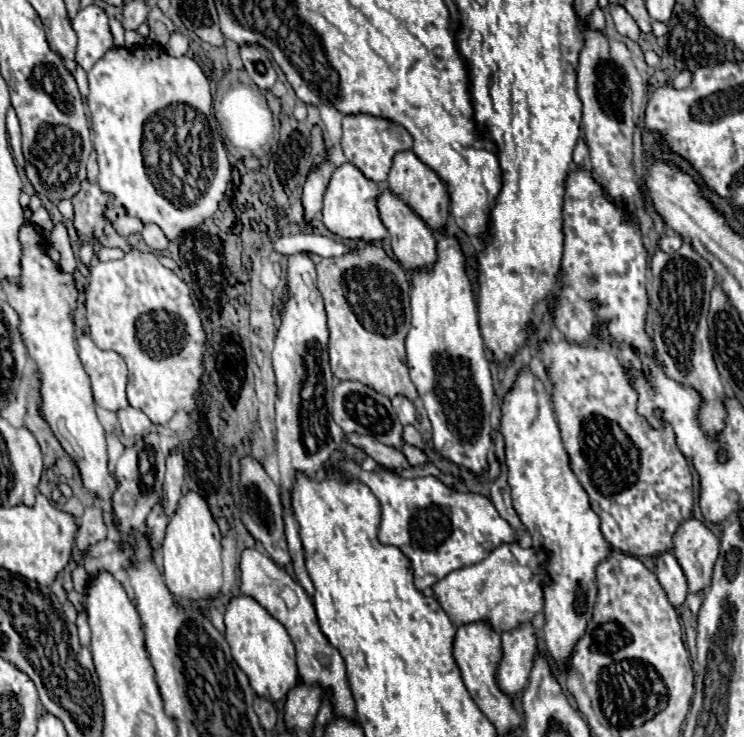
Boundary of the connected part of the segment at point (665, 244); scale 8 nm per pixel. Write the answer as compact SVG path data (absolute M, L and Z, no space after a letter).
M664 235L660 239L660 249L662 251L678 251L682 247L682 237L680 235Z

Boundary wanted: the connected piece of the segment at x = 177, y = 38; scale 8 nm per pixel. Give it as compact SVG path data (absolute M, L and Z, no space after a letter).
M184 33L172 35L172 39L166 45L166 52L170 53L172 57L182 57L182 55L186 55L186 51L188 51L188 35L184 35Z

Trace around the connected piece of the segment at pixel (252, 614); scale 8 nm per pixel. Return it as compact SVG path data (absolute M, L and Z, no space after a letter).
M246 595L230 601L224 613L224 623L226 641L232 649L232 657L238 667L248 675L250 687L256 691L256 695L272 703L284 701L288 691L294 689L300 681L294 643L286 629L274 617L270 617L264 607L260 607L252 597Z

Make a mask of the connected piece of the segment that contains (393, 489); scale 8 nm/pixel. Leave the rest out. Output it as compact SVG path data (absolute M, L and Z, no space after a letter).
M352 459L332 463L332 471L338 471L340 481L344 483L360 481L368 485L378 497L382 505L380 543L398 547L410 559L418 591L428 591L430 585L446 577L450 571L474 565L496 547L516 541L512 527L498 515L490 499L454 491L434 475L404 479L396 471L384 467L380 471L364 471Z

